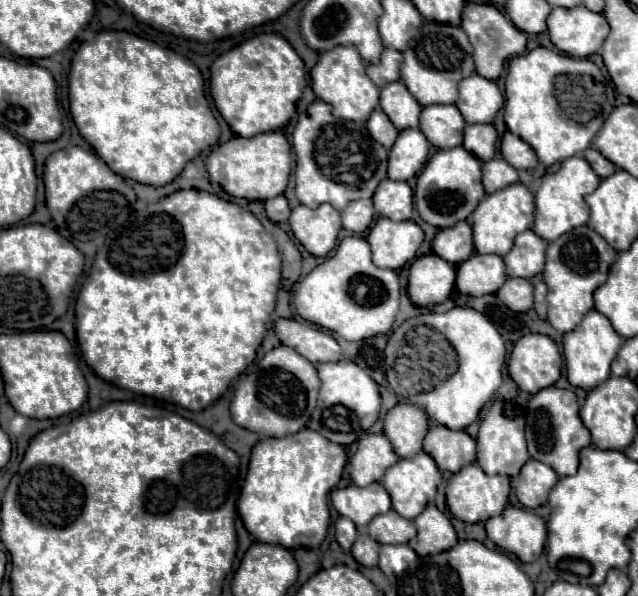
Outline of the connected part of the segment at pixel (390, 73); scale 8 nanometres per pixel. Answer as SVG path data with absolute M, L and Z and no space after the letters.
M384 48L382 60L378 64L368 64L366 72L370 80L382 88L392 80L400 80L400 64L402 64L402 52L394 48Z

